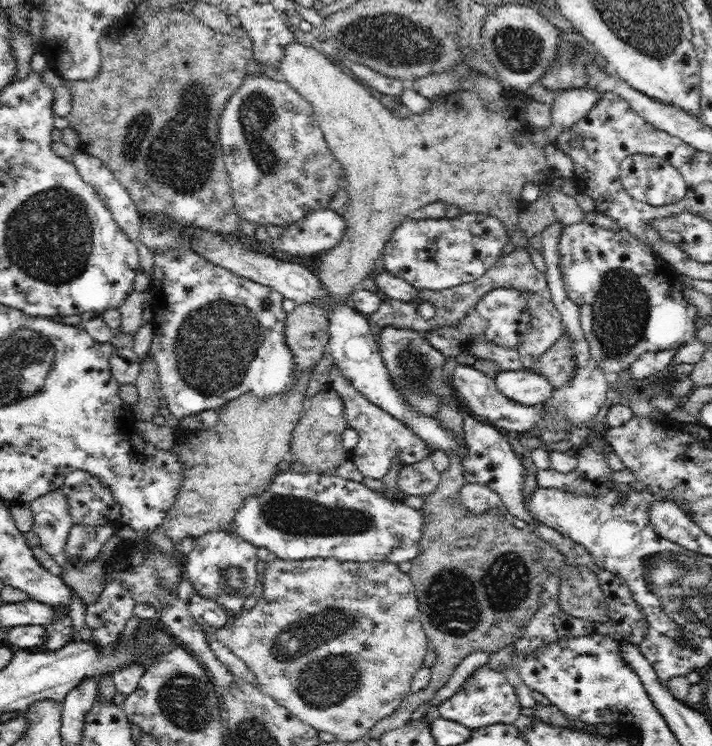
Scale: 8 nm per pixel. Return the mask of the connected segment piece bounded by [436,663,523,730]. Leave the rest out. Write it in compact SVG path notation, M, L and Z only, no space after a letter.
M483 664L477 668L460 687L454 696L437 707L437 716L458 722L472 730L494 724L515 724L521 716L522 705L518 701L516 689L510 685L504 674Z

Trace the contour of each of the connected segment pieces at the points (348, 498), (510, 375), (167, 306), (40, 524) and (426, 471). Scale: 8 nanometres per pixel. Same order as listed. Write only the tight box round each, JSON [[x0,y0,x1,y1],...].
[[234,469,424,564],[494,369,552,406],[149,248,294,419],[30,488,73,560],[397,458,442,496]]

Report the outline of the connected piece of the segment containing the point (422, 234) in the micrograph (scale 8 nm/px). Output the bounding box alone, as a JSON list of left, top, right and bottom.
[379,213,508,291]

